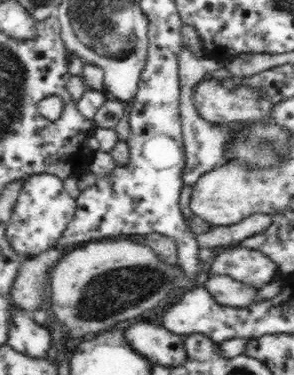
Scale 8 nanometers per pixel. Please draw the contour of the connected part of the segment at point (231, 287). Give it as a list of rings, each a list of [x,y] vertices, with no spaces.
[[[227,275],[205,276],[202,286],[209,290],[217,303],[229,307],[247,307],[256,298],[258,289]]]

